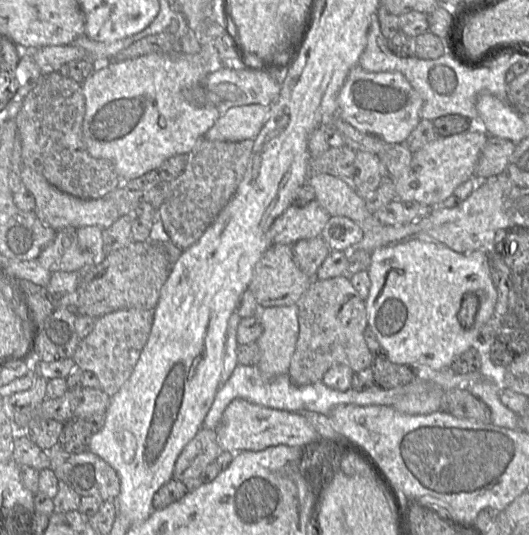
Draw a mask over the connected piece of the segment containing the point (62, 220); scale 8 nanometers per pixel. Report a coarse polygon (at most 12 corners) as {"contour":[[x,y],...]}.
{"contour":[[22,162],[20,177],[35,213],[56,231],[110,227],[119,217],[110,197],[65,193]]}

